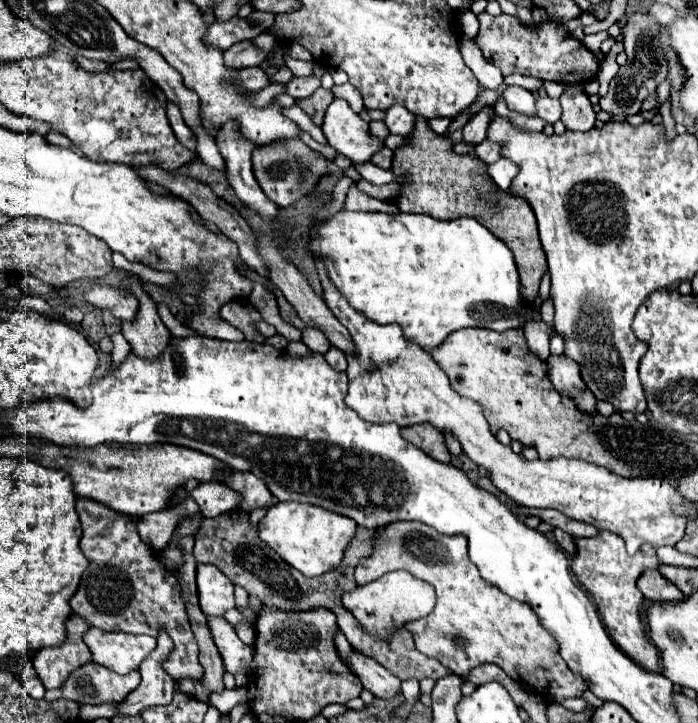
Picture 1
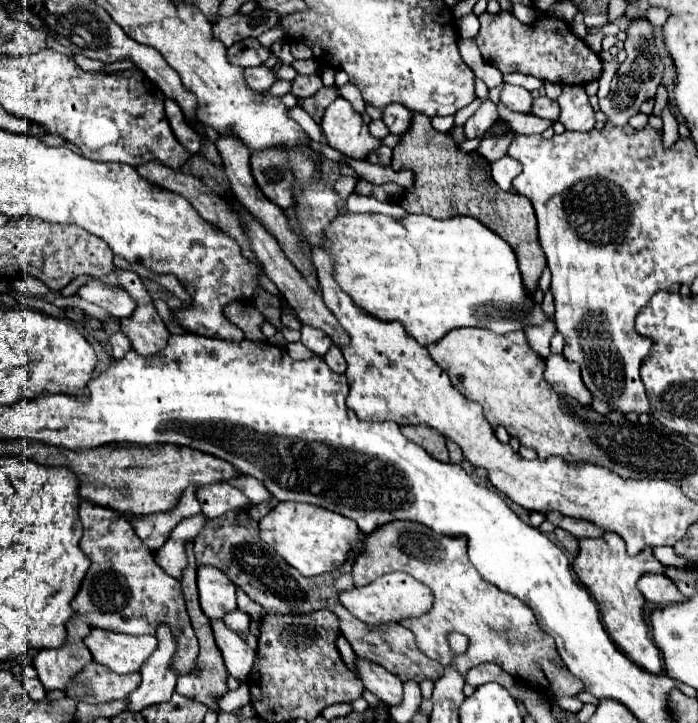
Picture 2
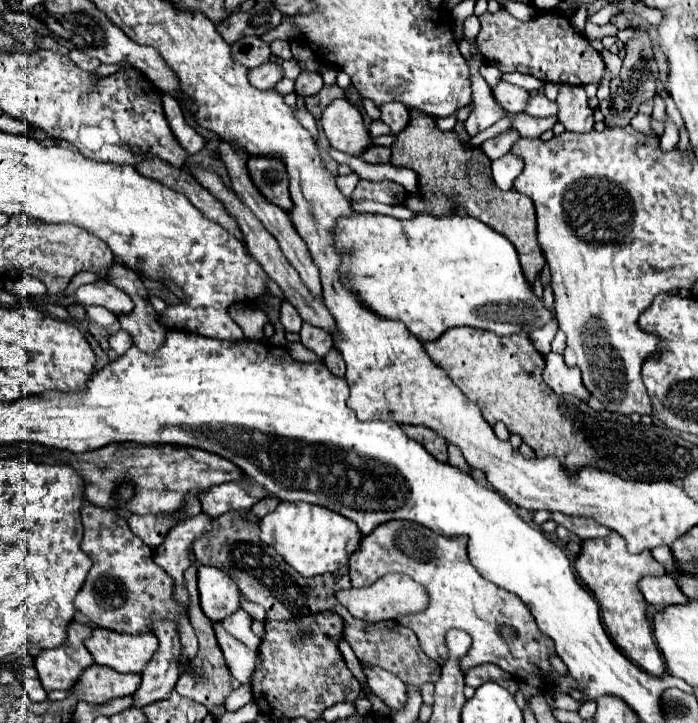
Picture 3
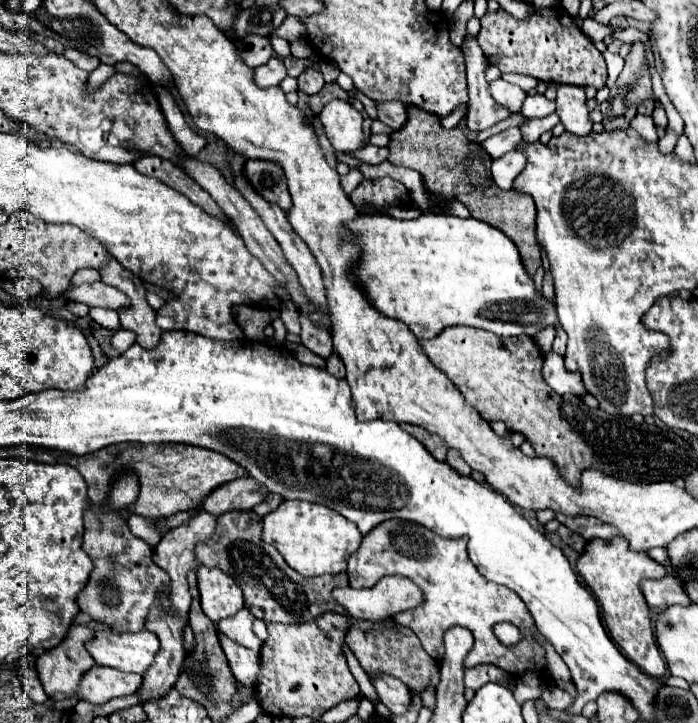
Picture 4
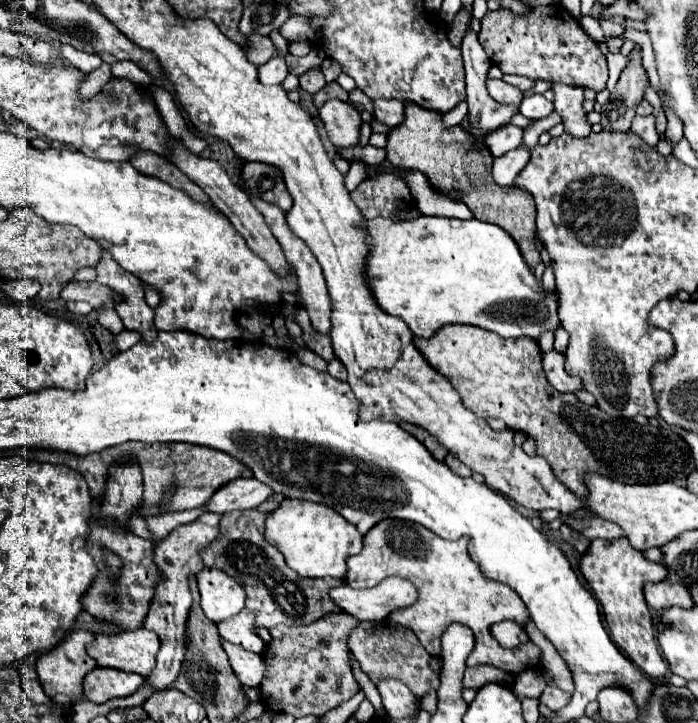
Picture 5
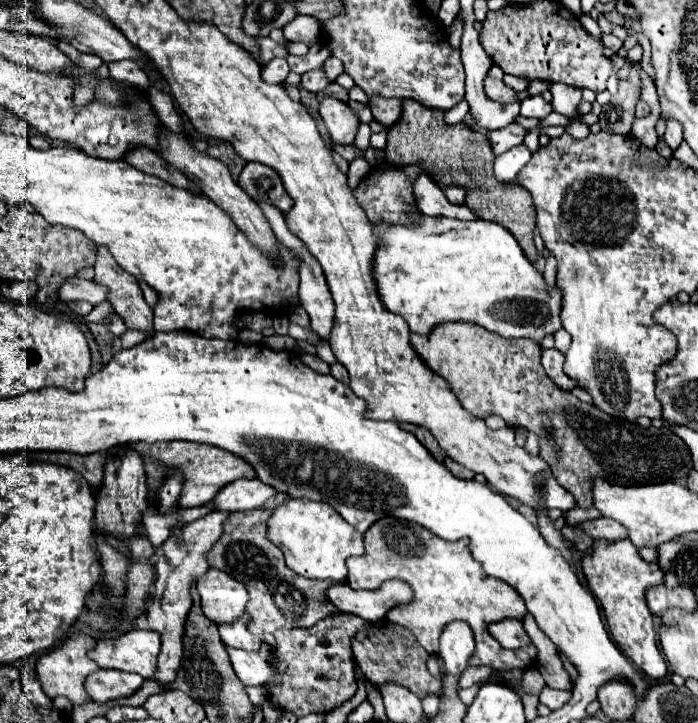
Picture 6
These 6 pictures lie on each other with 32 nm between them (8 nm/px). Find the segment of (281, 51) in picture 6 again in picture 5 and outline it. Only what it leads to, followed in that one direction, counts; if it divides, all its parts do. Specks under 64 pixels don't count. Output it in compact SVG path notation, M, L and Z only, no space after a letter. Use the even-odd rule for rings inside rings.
M248 36L248 48L244 48L244 54L248 56L248 60L252 60L252 64L260 66L266 64L272 56L276 56L278 50L266 36Z

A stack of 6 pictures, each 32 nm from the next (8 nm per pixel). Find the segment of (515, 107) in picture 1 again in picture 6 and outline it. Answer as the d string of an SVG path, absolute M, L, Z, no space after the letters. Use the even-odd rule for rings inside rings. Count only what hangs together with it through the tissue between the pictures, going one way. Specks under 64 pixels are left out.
M486 76L484 80L484 90L486 94L496 100L496 102L502 102L502 104L510 104L510 102L518 102L518 92L512 90L510 86L506 86L502 80L494 80L490 76Z

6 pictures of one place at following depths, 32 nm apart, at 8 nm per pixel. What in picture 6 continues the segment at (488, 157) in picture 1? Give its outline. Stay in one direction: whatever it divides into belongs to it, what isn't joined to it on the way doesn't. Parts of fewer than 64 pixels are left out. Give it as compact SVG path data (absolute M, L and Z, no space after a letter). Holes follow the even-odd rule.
M508 124L508 128L500 128L500 130L492 130L488 132L488 142L492 144L492 150L496 156L504 154L506 150L522 144L526 136L526 130L518 124Z

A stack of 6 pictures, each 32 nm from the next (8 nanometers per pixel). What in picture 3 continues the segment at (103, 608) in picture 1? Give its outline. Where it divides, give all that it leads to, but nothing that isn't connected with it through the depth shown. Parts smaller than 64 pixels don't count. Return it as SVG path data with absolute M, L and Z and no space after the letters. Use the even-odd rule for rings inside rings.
M86 502L80 514L84 524L80 548L90 556L92 568L82 590L74 598L74 608L92 624L126 634L152 632L152 620L160 620L160 616L172 616L180 628L180 666L190 664L198 652L198 640L186 612L180 612L180 604L172 600L172 578L158 564L154 564L152 550L136 534L132 534L128 520L118 510L100 508Z

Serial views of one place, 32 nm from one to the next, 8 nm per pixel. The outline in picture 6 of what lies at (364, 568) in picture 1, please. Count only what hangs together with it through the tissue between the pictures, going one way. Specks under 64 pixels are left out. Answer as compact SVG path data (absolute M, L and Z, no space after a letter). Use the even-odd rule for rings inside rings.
M382 518L364 534L364 554L350 558L346 564L346 582L352 588L378 588L388 578L400 578L412 586L414 600L406 606L392 608L386 618L412 630L428 654L438 654L438 638L444 626L452 620L462 620L470 624L476 638L476 650L470 658L470 666L490 666L500 672L536 666L538 650L534 644L518 650L506 650L488 634L488 624L504 618L524 620L528 610L514 588L498 578L484 576L482 566L472 560L468 540L448 542L420 524L398 518Z

